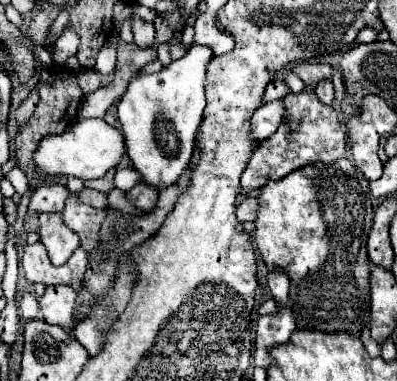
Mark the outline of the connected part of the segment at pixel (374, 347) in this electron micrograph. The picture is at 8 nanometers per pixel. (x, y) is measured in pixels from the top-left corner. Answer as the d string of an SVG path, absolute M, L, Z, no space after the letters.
M363 331L363 333L361 333L361 341L363 341L363 345L365 345L365 349L367 349L367 353L369 353L371 357L381 355L381 345L379 345L377 341L373 341L373 339L371 339L369 331Z

